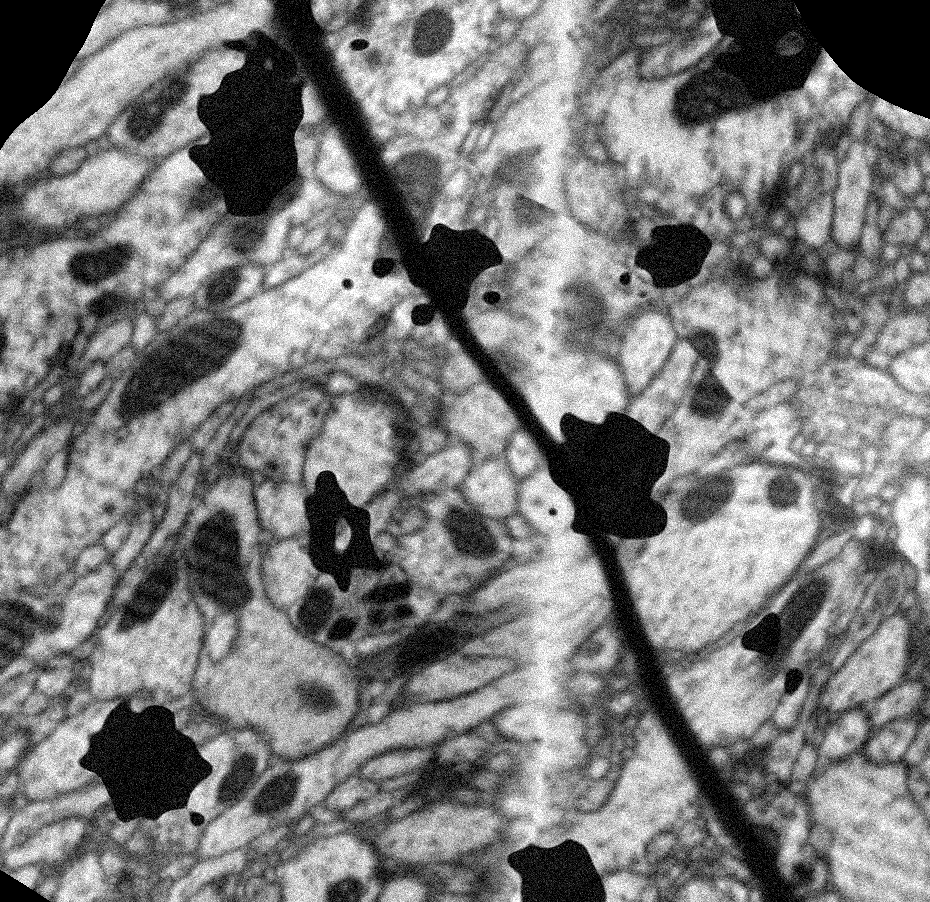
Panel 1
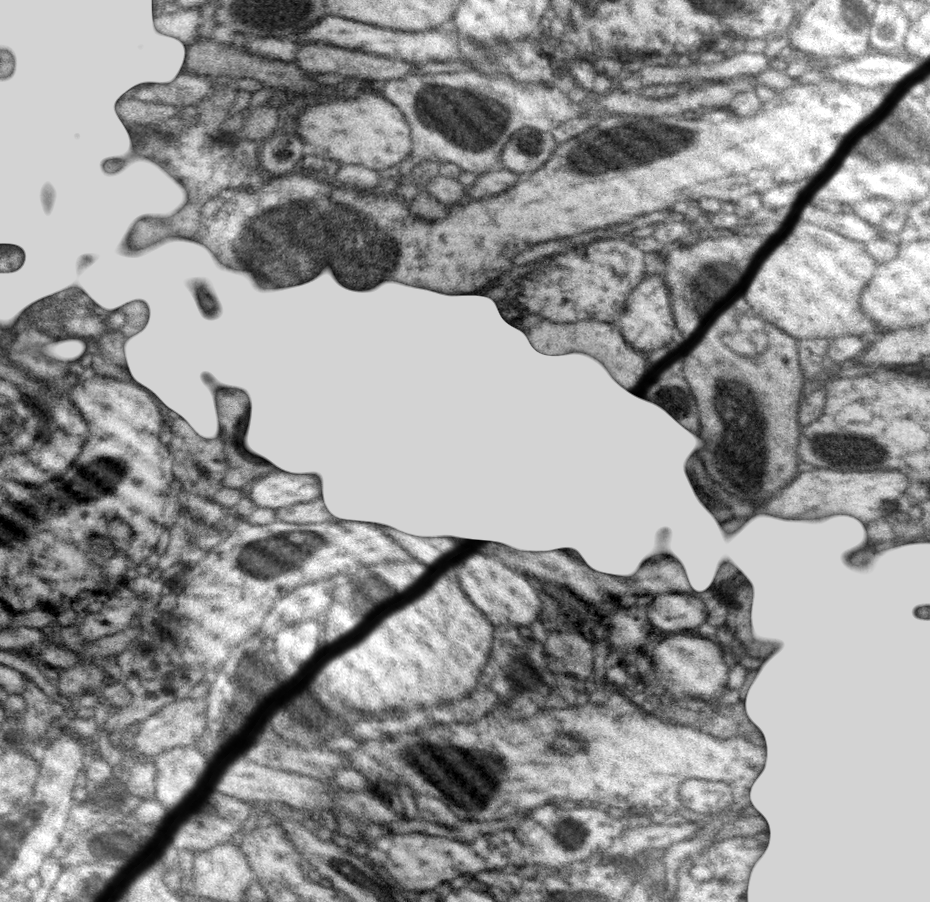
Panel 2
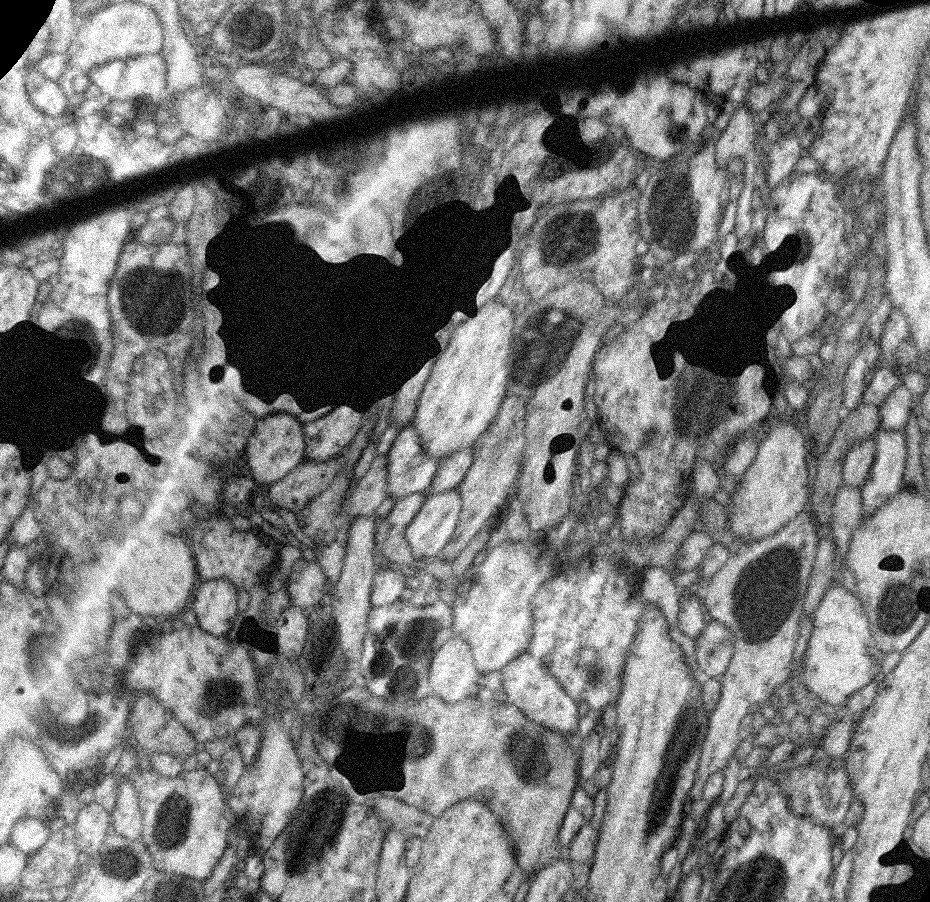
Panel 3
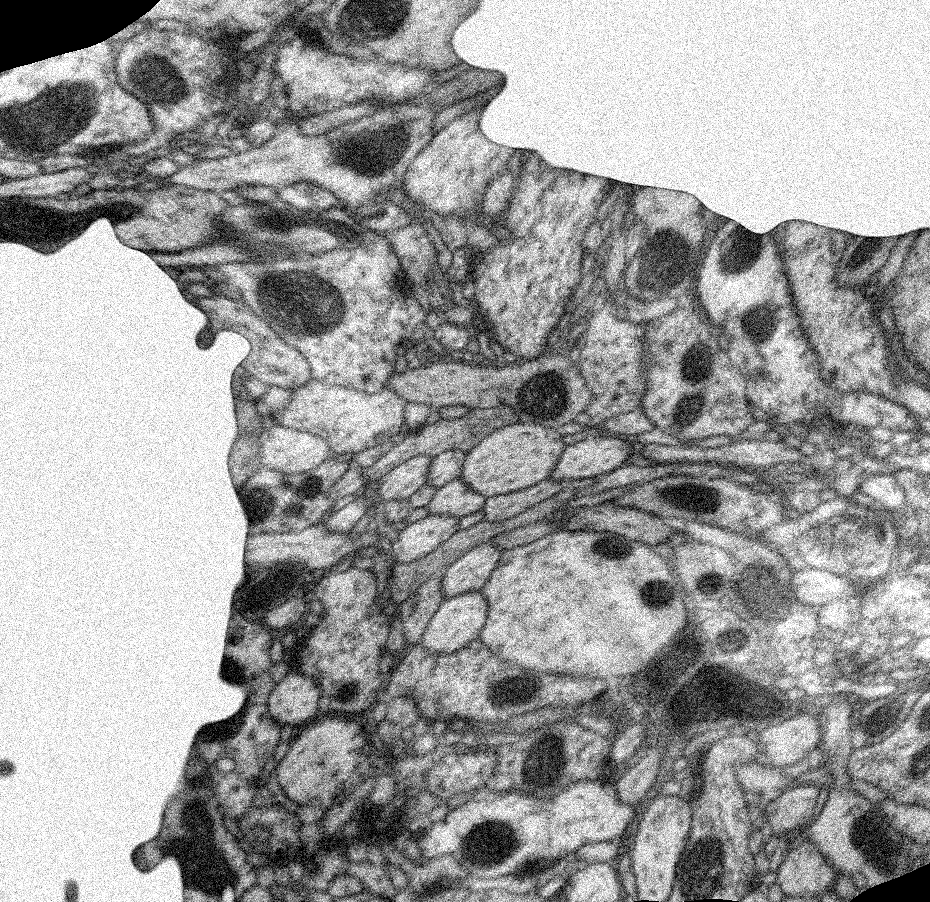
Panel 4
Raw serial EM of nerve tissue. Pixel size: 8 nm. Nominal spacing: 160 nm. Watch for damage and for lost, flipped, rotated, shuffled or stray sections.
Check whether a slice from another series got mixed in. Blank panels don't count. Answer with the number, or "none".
none

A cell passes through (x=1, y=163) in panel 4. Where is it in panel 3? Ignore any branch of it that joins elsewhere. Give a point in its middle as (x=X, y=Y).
(x=690, y=899)

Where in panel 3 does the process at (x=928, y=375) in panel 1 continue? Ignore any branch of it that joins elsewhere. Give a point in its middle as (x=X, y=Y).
(x=290, y=96)

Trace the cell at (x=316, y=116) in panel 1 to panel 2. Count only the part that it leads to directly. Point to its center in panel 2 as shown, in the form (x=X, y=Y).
(x=328, y=58)

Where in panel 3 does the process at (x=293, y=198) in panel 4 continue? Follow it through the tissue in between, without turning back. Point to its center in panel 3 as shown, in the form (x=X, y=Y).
(x=714, y=648)

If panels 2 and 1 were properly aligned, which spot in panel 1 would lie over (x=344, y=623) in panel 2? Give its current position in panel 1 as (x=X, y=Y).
(x=741, y=484)

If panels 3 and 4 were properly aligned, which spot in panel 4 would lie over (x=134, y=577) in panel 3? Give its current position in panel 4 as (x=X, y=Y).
(x=310, y=774)

